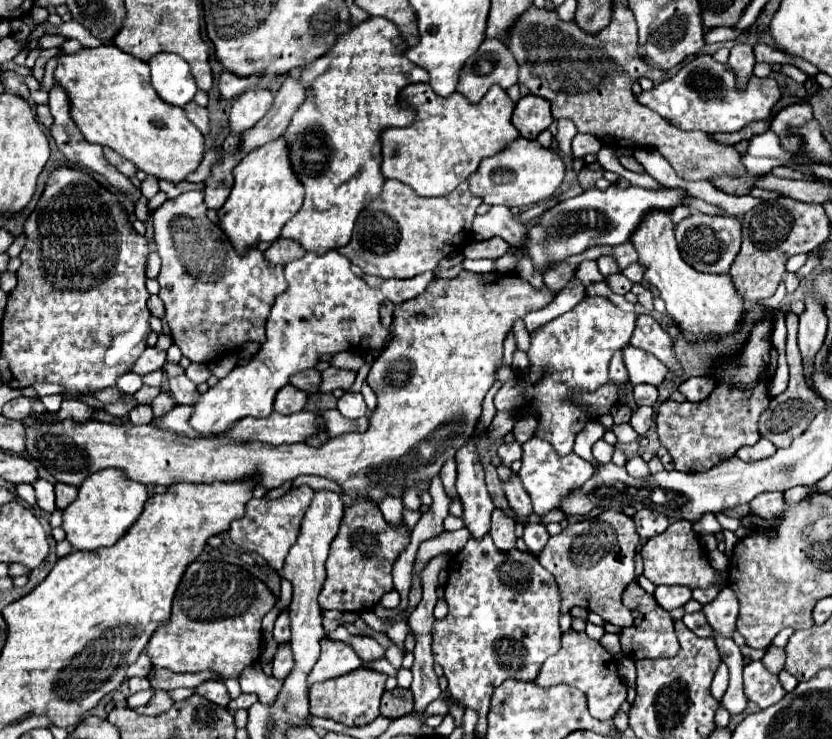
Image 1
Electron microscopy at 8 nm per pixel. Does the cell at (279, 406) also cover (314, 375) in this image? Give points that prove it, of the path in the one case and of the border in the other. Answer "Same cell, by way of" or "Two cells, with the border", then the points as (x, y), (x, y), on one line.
Two cells, with the border (289, 384), (294, 385), (295, 387), (297, 387), (297, 389), (300, 389), (301, 391), (304, 391), (308, 394)

